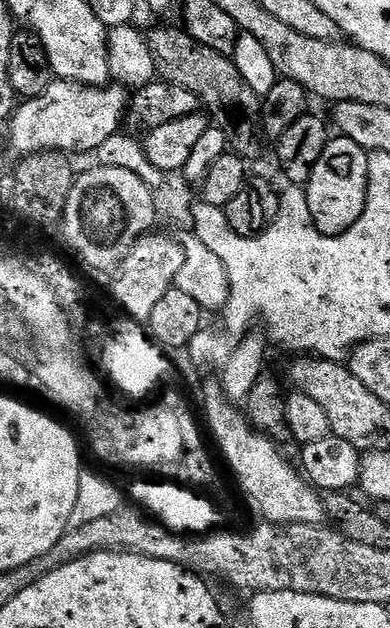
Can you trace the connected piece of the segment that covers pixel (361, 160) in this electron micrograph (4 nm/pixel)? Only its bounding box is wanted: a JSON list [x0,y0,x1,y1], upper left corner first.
[305,136,369,237]

